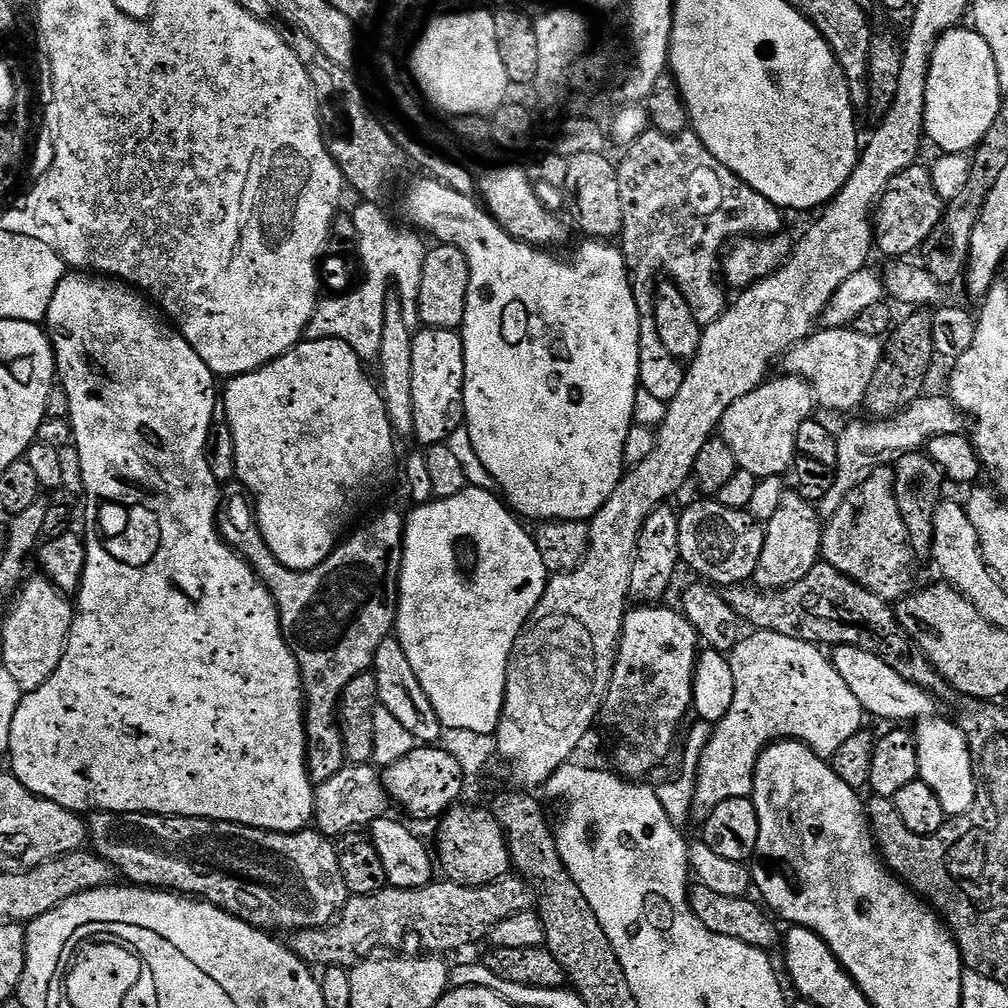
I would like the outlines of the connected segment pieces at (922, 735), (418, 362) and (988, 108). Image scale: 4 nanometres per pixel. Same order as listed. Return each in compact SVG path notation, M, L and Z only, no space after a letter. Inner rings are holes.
M940 719L919 721L915 725L914 735L916 737L916 749L918 750L918 766L920 767L919 779L924 780L926 786L930 786L930 790L934 790L934 794L938 794L938 799L942 801L942 810L946 810L946 814L951 818L966 814L974 806L976 779L972 773L972 750L966 742L963 730L953 721L951 724L948 720Z
M421 327L419 331L412 338L414 440L431 446L445 443L464 424L464 337L451 328Z
M957 26L951 28L934 46L934 54L930 62L930 74L926 80L926 114L924 130L929 141L932 140L941 149L941 153L971 153L982 142L986 130L994 126L994 118L998 118L1002 93L998 82L998 66L994 66L994 54L990 54L990 46L986 46L986 38L979 36L971 27Z

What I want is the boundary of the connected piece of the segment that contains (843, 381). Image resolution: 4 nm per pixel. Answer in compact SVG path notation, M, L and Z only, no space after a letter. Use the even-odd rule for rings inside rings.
M855 327L824 328L813 331L803 342L794 345L782 358L783 371L790 376L799 376L812 386L812 395L824 408L832 412L852 412L859 409L866 398L866 390L874 378L874 370L878 370L878 362L884 356L884 344L879 336L858 334Z

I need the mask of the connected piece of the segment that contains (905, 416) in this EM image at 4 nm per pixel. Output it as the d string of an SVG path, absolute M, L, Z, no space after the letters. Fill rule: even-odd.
M947 395L928 396L916 400L904 412L890 417L888 420L863 418L839 429L836 441L838 442L838 462L835 466L834 486L830 486L830 494L822 498L818 505L821 517L833 516L842 506L842 502L855 490L856 486L866 478L875 468L895 465L907 452L919 452L929 442L937 438L956 438L966 428L966 420L959 408L952 403Z

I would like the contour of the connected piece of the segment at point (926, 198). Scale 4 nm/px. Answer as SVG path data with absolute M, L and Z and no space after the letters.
M917 162L912 164L910 167L907 168L905 172L902 174L898 174L894 178L890 180L890 186L884 191L884 196L880 200L880 203L876 206L876 211L874 213L874 244L875 247L878 249L879 255L880 252L884 256L892 256L888 258L908 258L911 252L919 253L921 249L924 247L924 243L926 242L926 238L930 238L930 234L934 229L936 229L940 225L940 221L944 218L944 210L946 207L946 201L940 197L938 194L938 190L934 188L934 182L932 181L932 173L929 171L927 167L923 168L923 163Z

